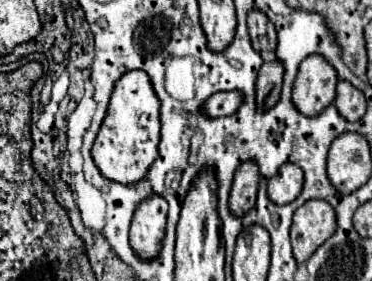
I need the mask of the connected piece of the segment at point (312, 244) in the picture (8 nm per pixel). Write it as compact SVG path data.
M311 199L293 215L291 243L297 263L305 263L311 253L337 231L335 209L325 199Z

